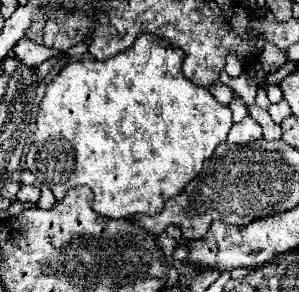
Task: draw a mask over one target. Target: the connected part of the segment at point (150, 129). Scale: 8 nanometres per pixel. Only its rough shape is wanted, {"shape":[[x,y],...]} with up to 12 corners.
{"shape":[[141,34],[47,86],[27,168],[157,214],[231,110]]}

